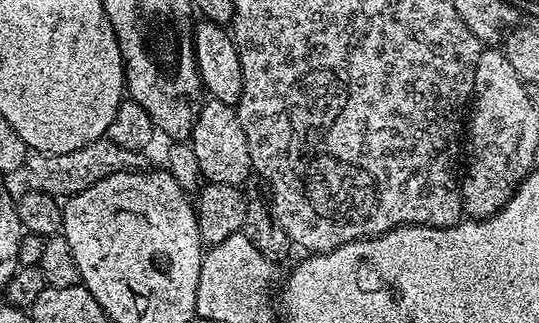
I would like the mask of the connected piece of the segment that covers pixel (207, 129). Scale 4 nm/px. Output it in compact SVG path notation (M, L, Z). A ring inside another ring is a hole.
M213 99L203 100L199 104L198 118L194 121L188 144L196 153L203 182L242 187L251 180L254 164L252 155L248 153L248 139L244 139L244 127L240 127L235 106Z

